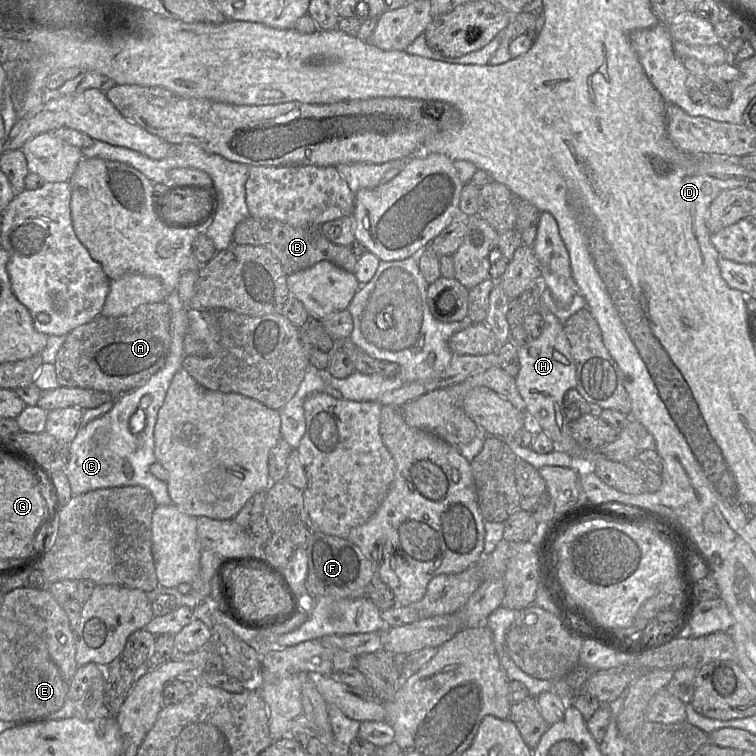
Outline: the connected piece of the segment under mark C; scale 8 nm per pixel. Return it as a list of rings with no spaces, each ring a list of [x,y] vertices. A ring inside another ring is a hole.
[[[177,289],[167,296],[165,302],[171,304],[171,346],[165,365],[146,384],[117,397],[113,408],[106,414],[80,427],[76,437],[69,444],[70,457],[64,469],[72,496],[100,488],[142,486],[152,494],[156,505],[172,504],[166,481],[156,478],[150,472],[150,467],[157,462],[154,454],[154,429],[158,412],[164,403],[174,375],[183,366],[186,356],[184,338],[188,331],[190,317],[188,306],[182,302]],[[145,395],[152,397],[151,403],[146,408],[141,408],[140,401]],[[132,416],[137,421],[137,427],[131,429]]]

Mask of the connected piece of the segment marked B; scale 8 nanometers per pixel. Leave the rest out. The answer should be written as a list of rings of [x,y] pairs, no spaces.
[[[251,216],[235,227],[233,244],[267,248],[278,259],[287,276],[307,269],[323,260],[329,261],[341,269],[355,274],[358,259],[352,253],[349,246],[334,244],[329,241],[323,235],[321,225],[295,227],[275,219],[260,219]]]

